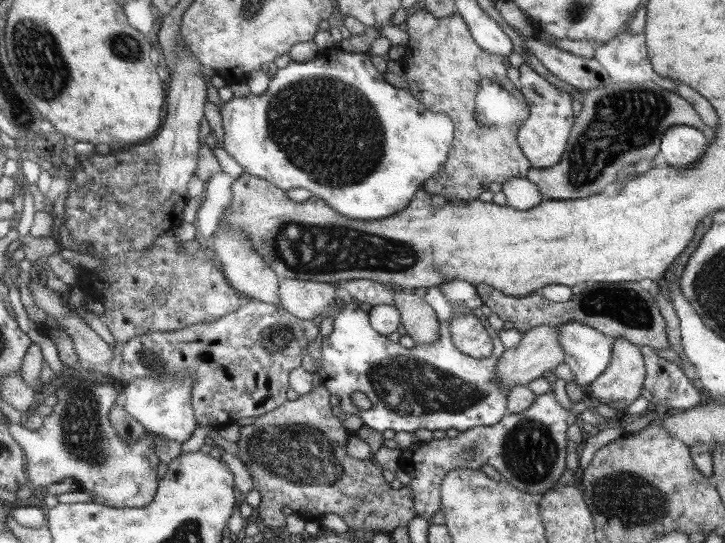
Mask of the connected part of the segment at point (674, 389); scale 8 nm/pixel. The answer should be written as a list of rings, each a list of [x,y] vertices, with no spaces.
[[[655,349],[641,350],[647,367],[641,396],[656,410],[690,410],[706,399],[698,385],[685,377],[681,367],[657,356]]]

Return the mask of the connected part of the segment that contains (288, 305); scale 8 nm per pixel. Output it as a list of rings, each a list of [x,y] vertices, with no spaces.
[[[279,278],[280,306],[295,318],[311,320],[325,306],[333,302],[334,287],[331,284]]]

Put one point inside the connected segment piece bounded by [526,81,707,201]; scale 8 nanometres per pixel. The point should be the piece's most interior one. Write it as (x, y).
(619, 117)

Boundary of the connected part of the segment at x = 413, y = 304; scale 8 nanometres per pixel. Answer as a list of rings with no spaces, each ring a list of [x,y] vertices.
[[[395,288],[394,306],[400,311],[400,323],[406,335],[416,344],[433,344],[440,338],[440,325],[436,311],[423,299],[414,295],[413,290]]]

